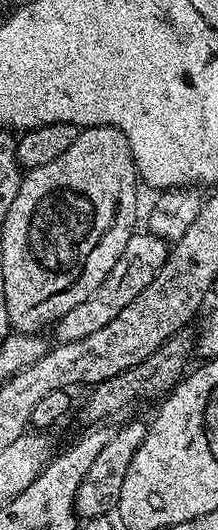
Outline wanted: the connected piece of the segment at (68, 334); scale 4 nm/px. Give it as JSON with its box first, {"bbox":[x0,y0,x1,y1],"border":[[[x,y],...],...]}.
{"bbox":[52,233,167,343],"border":[[[149,233],[133,235],[128,241],[124,253],[120,253],[120,261],[116,261],[116,265],[112,265],[112,273],[108,273],[108,277],[104,277],[100,289],[96,289],[96,293],[92,293],[92,297],[88,297],[88,301],[80,301],[80,305],[76,305],[76,309],[64,313],[64,317],[58,319],[52,329],[55,340],[58,343],[80,341],[80,337],[89,337],[91,333],[104,329],[104,325],[108,325],[108,321],[112,321],[112,317],[116,317],[116,313],[120,313],[120,309],[124,309],[124,305],[129,305],[130,302],[136,301],[136,297],[140,297],[142,290],[154,280],[156,273],[160,273],[167,254],[166,240]]]}

